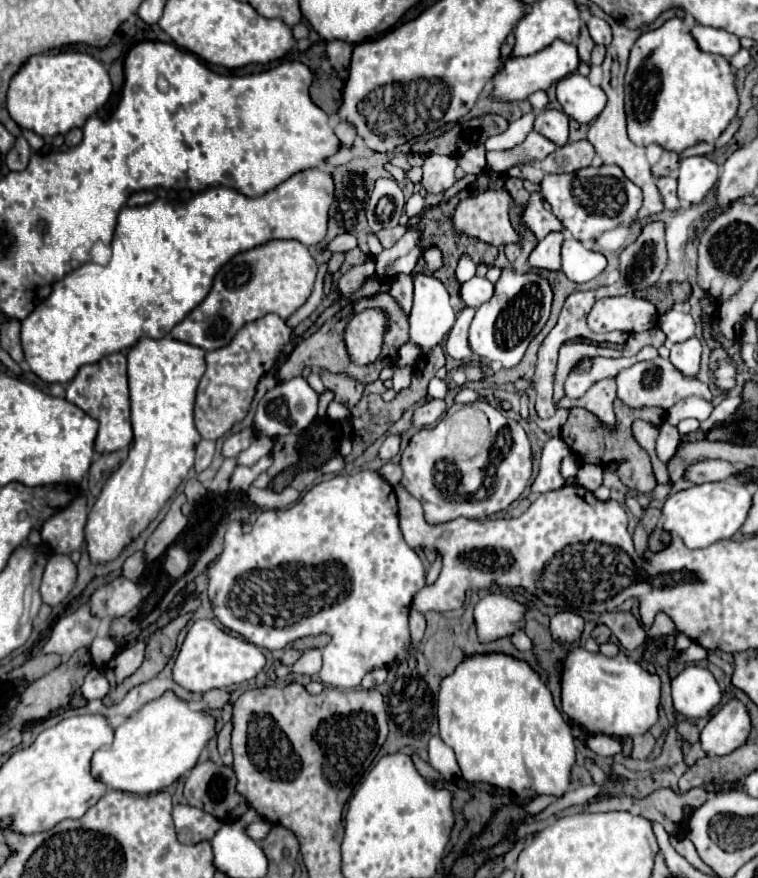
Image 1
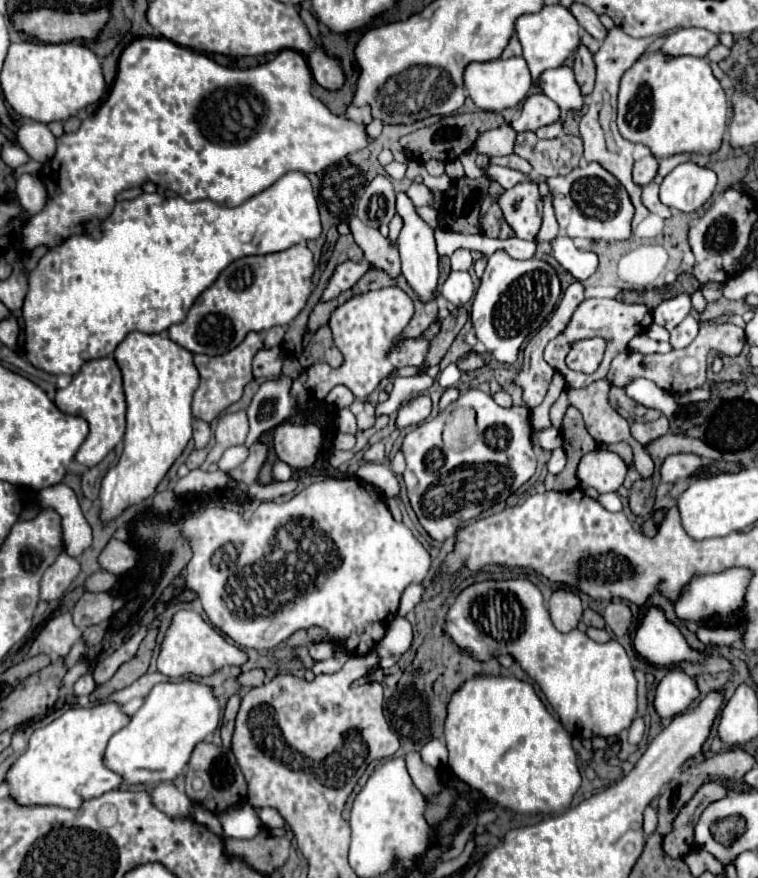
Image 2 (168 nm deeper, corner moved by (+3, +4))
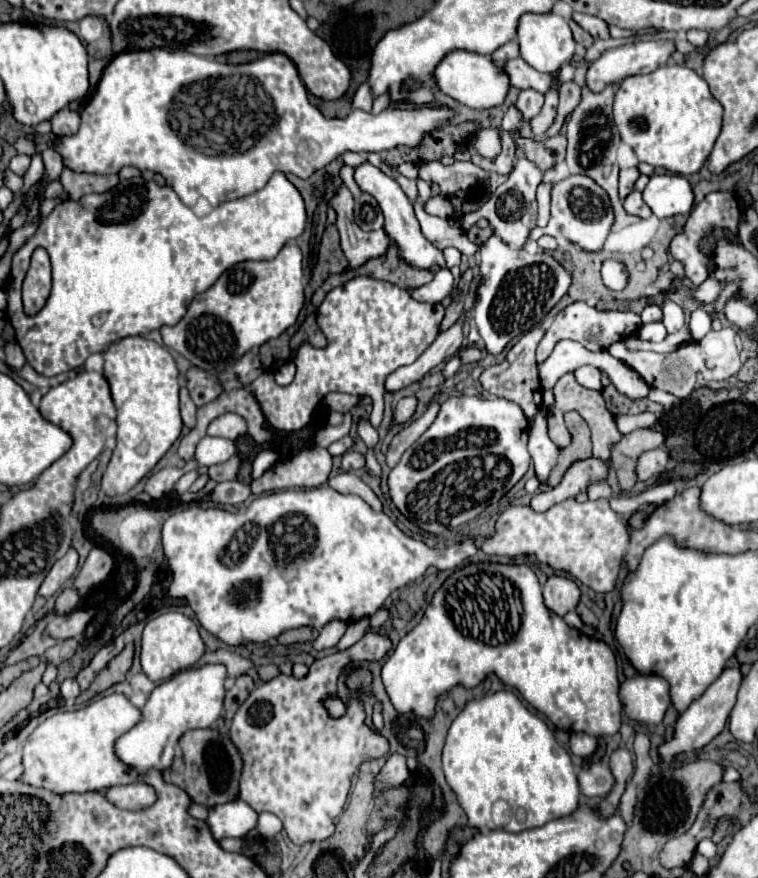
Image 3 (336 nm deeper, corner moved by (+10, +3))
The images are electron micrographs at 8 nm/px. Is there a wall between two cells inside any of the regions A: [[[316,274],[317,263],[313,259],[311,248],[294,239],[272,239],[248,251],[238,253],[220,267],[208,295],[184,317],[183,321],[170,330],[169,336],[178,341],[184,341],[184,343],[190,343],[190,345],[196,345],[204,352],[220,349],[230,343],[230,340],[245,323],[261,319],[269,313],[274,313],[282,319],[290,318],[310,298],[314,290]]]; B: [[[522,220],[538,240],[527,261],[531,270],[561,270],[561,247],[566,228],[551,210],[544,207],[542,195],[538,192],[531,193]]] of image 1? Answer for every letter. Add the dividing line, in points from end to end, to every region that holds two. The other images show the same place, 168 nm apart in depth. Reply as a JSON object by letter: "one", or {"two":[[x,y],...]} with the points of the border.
{"A":"one","B":{"two":[[565,234],[556,231],[550,232],[538,240]]}}

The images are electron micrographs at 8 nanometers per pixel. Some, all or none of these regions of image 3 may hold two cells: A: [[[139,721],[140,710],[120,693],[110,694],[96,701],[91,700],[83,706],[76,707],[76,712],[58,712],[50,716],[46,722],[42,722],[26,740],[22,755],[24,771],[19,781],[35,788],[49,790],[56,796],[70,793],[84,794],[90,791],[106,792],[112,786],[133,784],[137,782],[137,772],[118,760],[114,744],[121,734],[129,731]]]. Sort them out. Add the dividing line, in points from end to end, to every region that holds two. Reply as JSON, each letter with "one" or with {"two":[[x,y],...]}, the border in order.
{"A":"one"}

